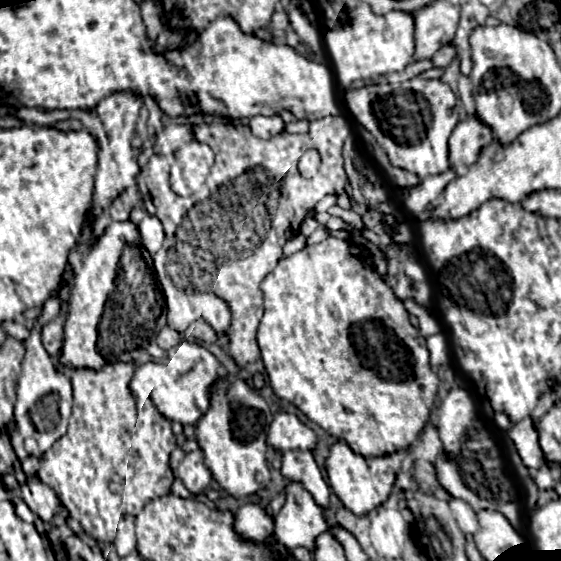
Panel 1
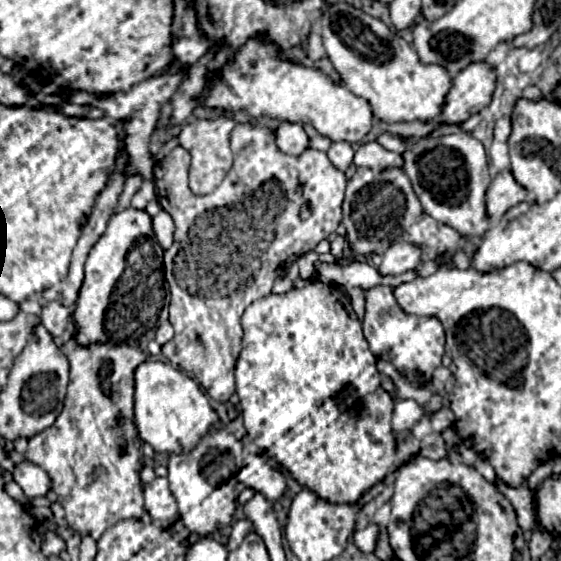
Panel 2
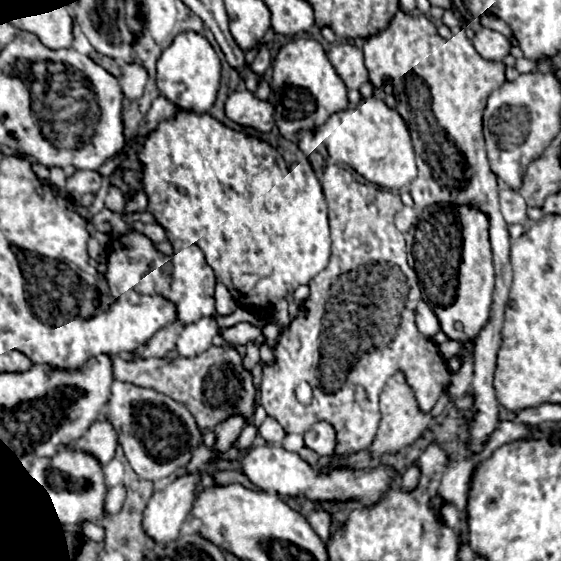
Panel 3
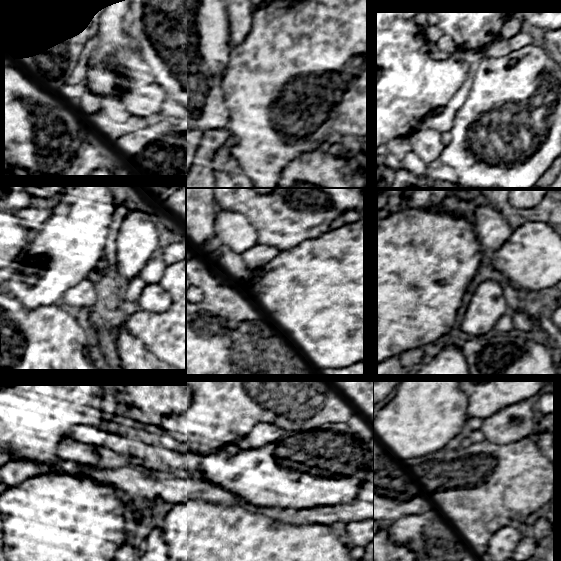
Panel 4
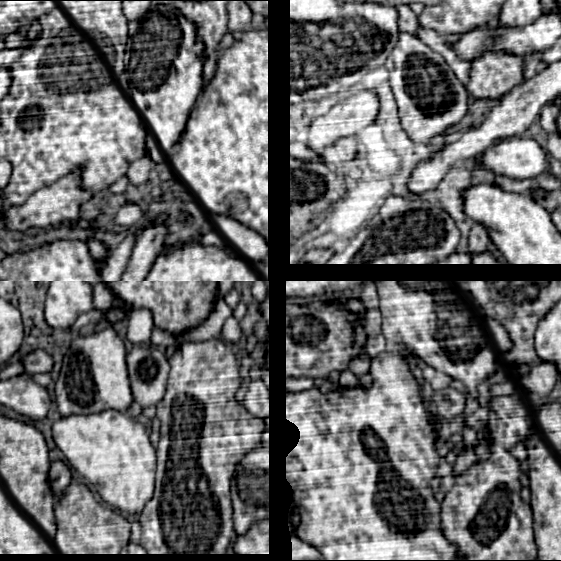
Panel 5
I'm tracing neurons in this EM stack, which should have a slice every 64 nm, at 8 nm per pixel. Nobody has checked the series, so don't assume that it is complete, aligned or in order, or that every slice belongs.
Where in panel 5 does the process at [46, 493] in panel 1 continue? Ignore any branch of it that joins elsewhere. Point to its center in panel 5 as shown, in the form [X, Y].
[257, 401]

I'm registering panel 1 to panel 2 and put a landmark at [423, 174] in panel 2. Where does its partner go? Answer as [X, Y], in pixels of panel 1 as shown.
[386, 126]

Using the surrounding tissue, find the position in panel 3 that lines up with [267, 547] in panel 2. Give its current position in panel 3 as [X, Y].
[235, 46]

